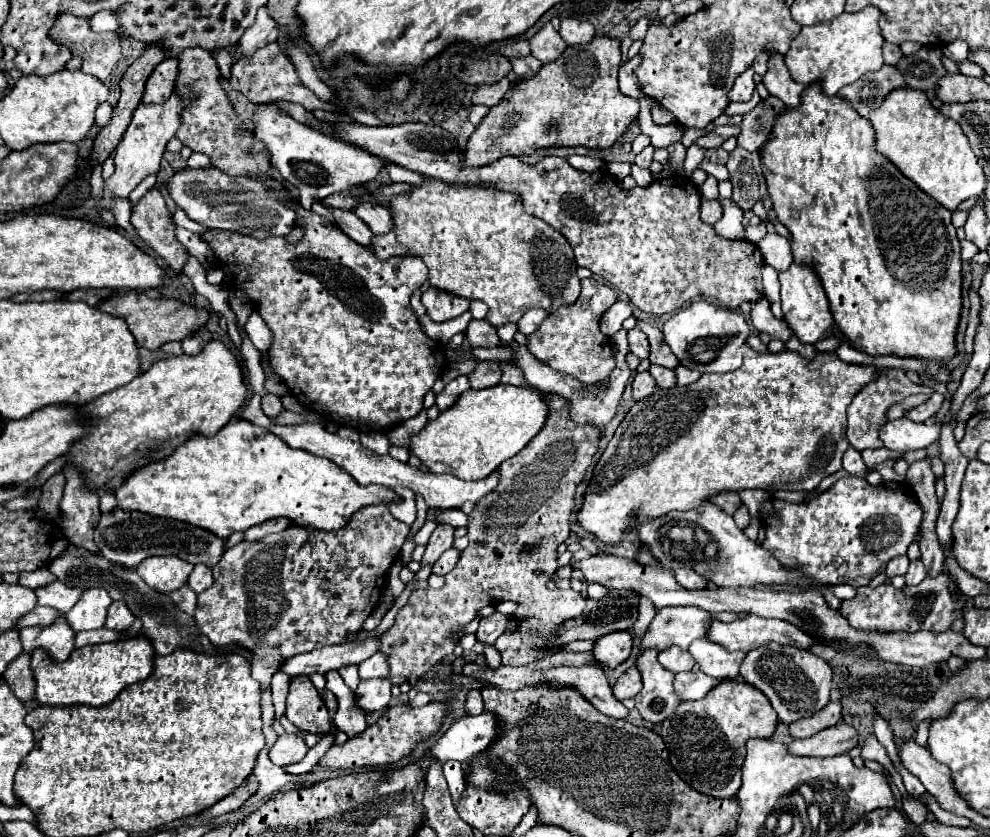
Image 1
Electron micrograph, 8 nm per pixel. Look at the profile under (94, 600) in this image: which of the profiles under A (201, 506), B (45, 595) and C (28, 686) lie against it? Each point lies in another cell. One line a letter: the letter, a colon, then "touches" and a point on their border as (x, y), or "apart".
A: apart
B: touches (75, 603)
C: apart

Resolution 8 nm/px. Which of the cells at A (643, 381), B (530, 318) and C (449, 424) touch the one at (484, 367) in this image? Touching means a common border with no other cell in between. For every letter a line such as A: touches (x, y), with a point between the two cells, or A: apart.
A: apart
B: apart
C: touches (485, 387)

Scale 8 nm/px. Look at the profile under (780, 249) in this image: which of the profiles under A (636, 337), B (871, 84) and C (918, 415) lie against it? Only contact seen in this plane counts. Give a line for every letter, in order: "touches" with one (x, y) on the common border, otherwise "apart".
A: apart
B: apart
C: apart

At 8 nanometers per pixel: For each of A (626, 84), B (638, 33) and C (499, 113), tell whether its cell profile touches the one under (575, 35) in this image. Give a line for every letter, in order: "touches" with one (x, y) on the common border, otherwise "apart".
A: apart
B: apart
C: touches (583, 44)

